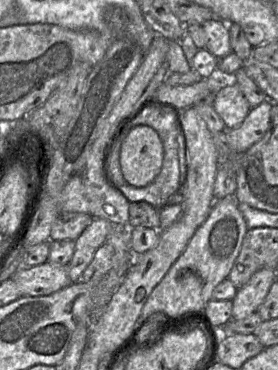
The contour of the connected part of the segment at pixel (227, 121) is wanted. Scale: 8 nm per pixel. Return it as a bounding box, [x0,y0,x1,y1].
[207,83,251,129]

